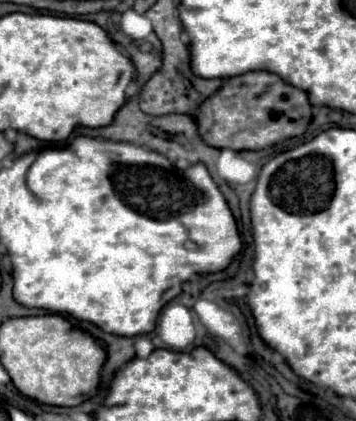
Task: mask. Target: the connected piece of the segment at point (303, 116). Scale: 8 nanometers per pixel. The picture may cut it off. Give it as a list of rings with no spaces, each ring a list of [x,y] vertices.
[[[253,71],[227,79],[215,95],[205,99],[199,107],[197,125],[199,135],[211,147],[257,151],[303,135],[311,123],[311,117],[309,95],[303,89],[281,81],[275,73]]]

